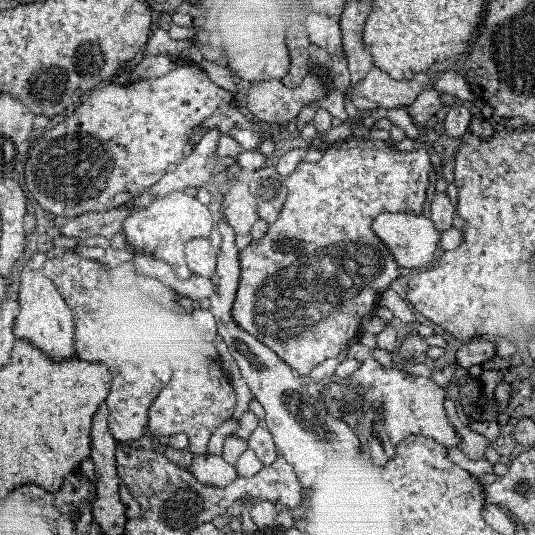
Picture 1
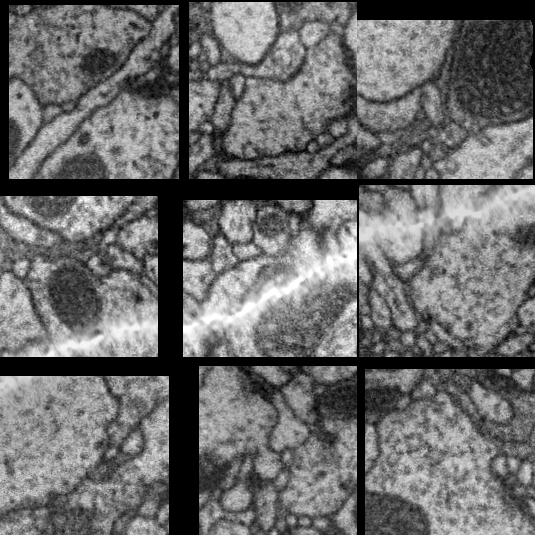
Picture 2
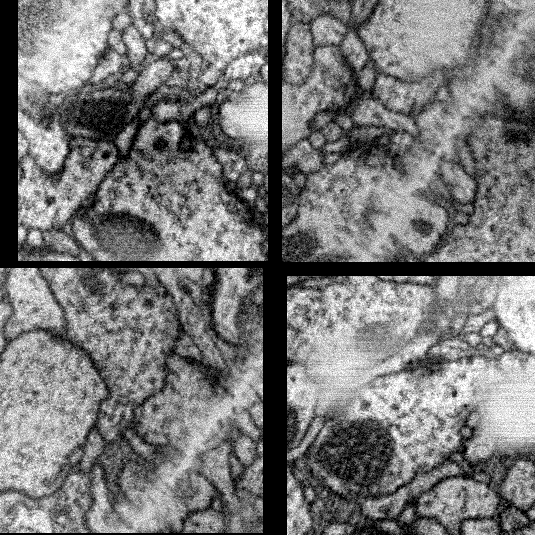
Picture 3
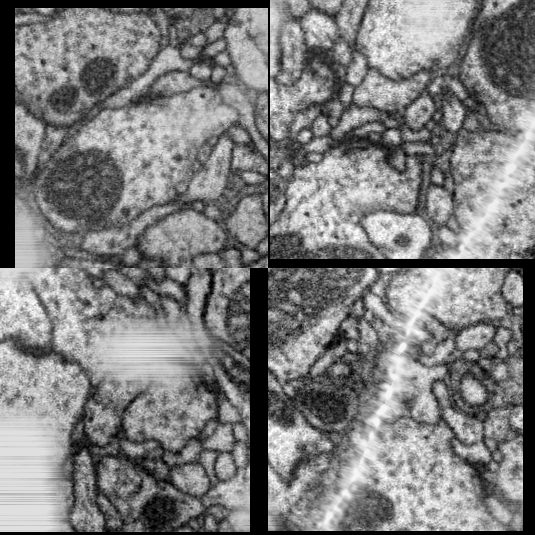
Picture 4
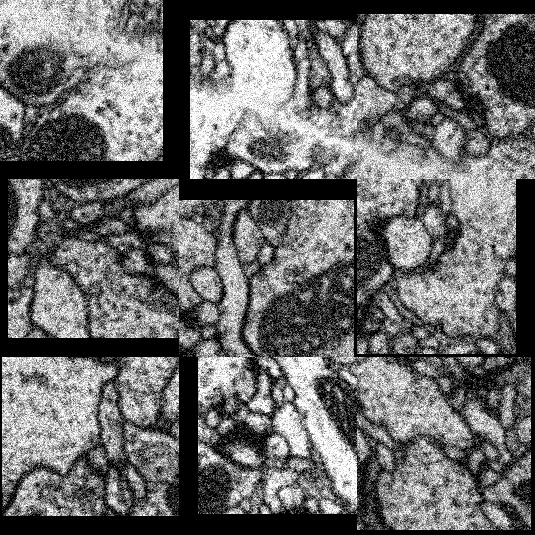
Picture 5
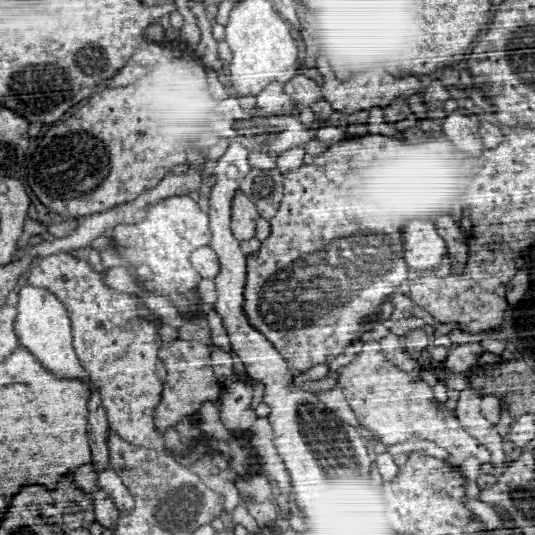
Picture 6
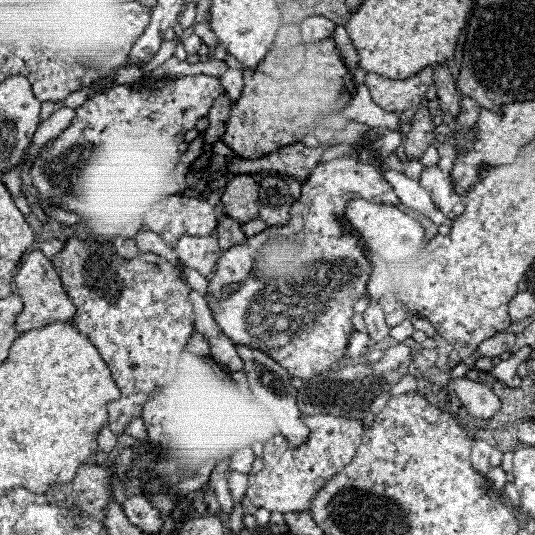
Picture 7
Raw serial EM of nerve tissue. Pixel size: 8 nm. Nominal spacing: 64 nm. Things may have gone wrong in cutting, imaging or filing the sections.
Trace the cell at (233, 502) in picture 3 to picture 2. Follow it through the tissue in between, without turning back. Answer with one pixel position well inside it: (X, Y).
(290, 432)

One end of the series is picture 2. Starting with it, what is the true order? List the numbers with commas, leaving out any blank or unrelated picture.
2, 7, 3, 4, 1, 5, 6

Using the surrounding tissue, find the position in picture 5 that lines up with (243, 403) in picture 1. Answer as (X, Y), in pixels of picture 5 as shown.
(270, 385)

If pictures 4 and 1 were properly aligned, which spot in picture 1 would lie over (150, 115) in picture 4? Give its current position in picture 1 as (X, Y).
(140, 98)

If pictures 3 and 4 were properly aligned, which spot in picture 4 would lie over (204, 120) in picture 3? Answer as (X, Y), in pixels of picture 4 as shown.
(442, 388)

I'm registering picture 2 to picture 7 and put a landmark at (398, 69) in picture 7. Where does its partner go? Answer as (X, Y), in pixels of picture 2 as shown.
(386, 92)

